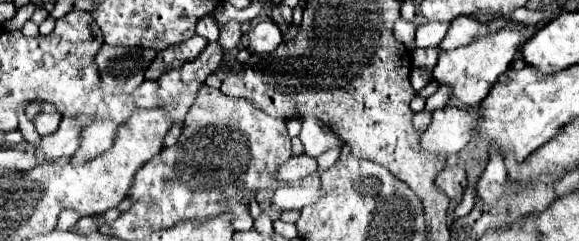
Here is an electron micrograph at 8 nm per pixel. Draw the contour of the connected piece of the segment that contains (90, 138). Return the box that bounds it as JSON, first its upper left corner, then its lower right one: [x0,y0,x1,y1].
[71,120,117,164]

